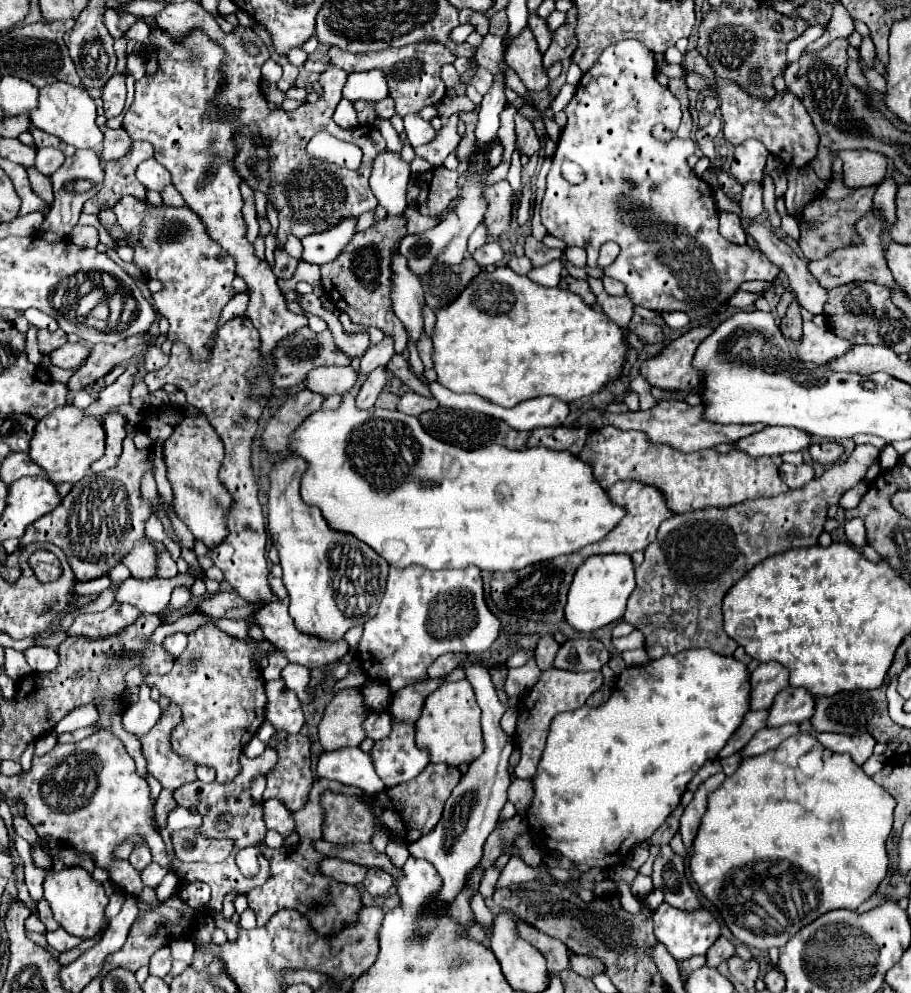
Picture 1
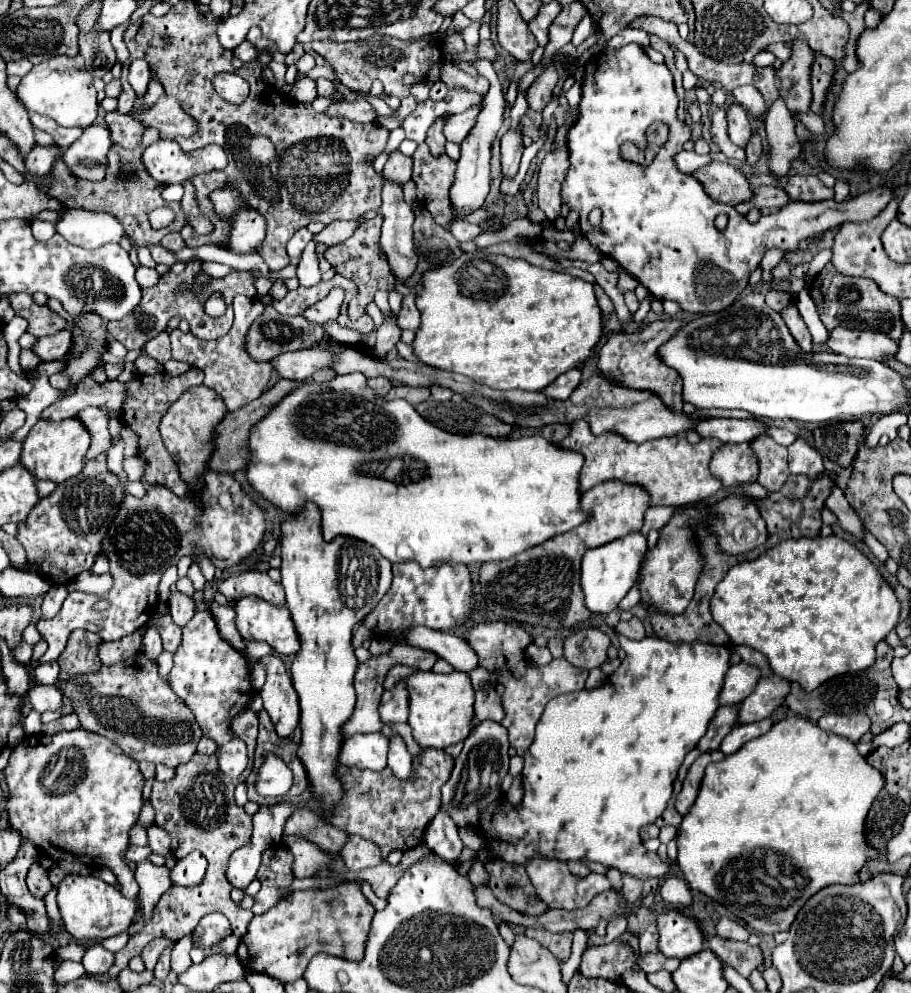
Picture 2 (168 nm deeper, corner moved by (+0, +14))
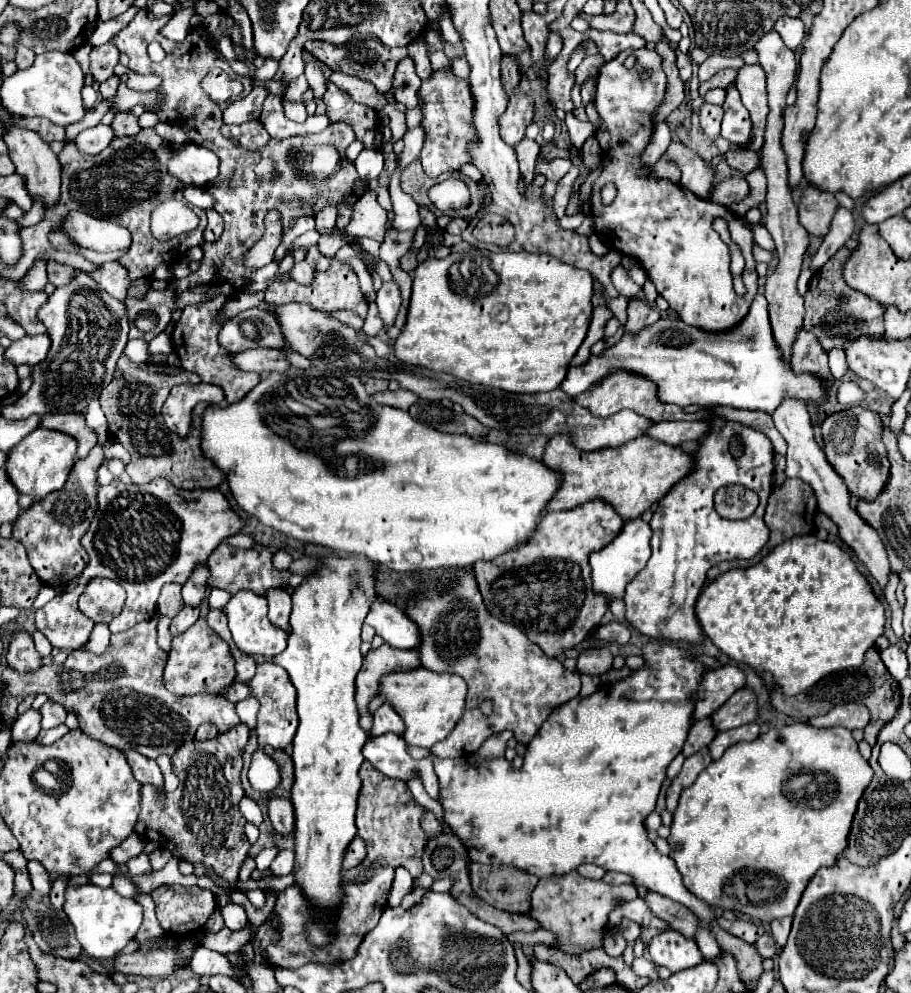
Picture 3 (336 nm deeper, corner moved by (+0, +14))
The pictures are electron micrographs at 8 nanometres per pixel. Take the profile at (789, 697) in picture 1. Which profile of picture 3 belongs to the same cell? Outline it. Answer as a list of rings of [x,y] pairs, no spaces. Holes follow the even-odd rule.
[[[739,689],[709,719],[717,731],[727,731],[741,727],[745,723],[753,723],[755,717],[757,717],[755,693],[749,689]]]

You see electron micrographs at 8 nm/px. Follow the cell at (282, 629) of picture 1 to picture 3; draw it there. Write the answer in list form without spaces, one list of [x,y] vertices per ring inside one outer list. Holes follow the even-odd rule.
[[[243,589],[243,591],[235,593],[235,595],[231,595],[227,605],[223,607],[223,613],[229,619],[229,629],[233,633],[233,641],[243,653],[275,657],[285,649],[289,635],[283,633],[279,627],[275,627],[267,619],[267,599],[265,597],[259,597],[257,593]]]

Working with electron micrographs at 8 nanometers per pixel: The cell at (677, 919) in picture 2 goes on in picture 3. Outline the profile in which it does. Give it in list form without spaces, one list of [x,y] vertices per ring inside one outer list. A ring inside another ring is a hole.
[[[663,931],[649,943],[651,961],[659,967],[667,967],[671,973],[695,967],[703,961],[693,939],[683,937],[679,931]]]

